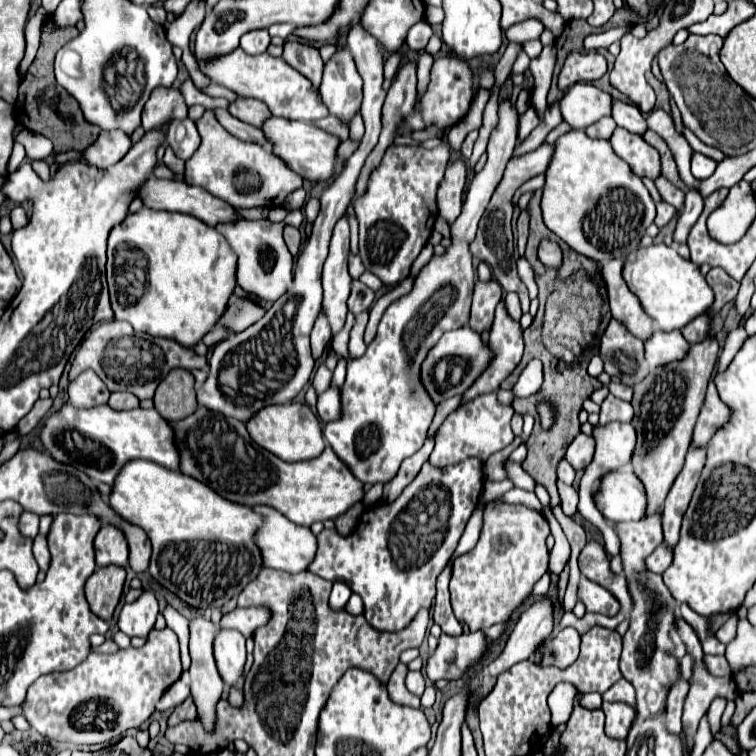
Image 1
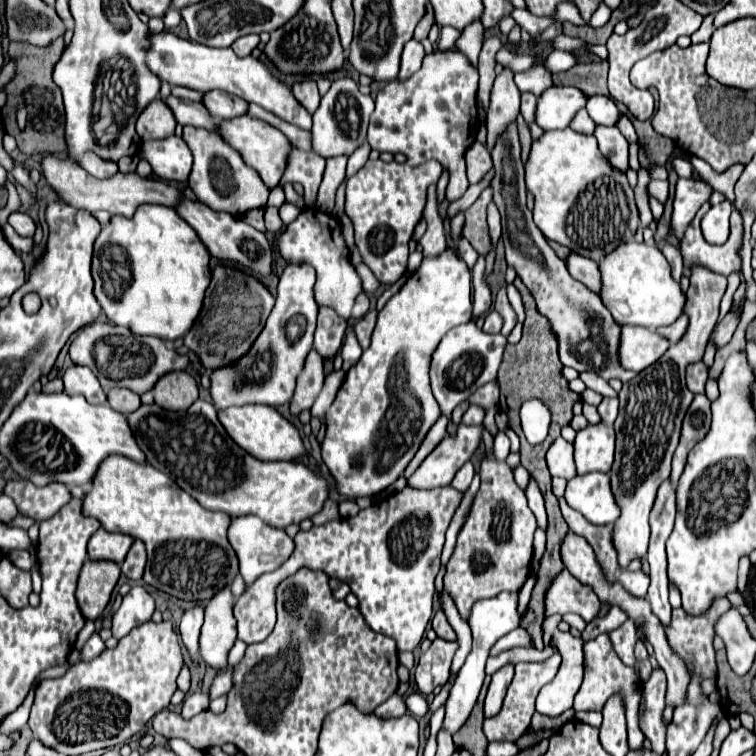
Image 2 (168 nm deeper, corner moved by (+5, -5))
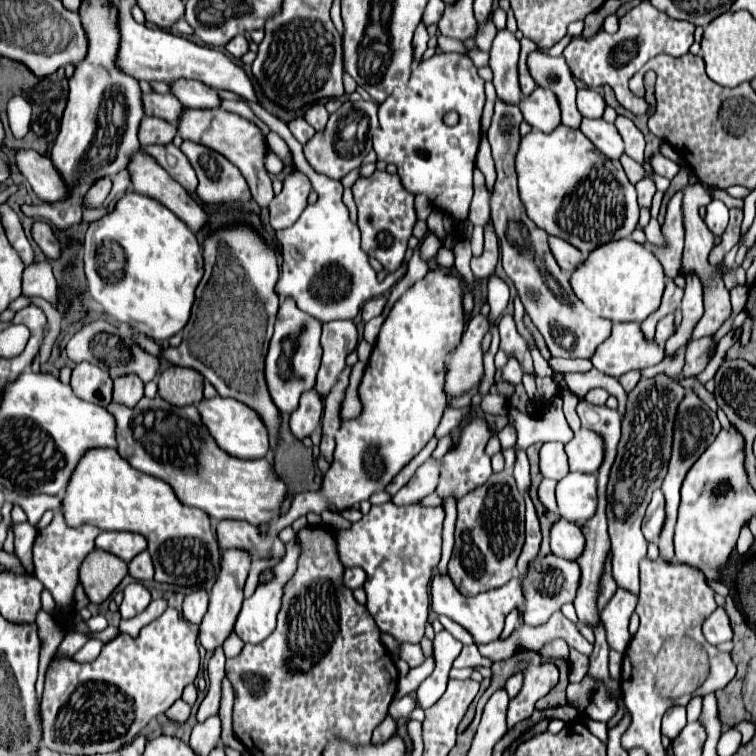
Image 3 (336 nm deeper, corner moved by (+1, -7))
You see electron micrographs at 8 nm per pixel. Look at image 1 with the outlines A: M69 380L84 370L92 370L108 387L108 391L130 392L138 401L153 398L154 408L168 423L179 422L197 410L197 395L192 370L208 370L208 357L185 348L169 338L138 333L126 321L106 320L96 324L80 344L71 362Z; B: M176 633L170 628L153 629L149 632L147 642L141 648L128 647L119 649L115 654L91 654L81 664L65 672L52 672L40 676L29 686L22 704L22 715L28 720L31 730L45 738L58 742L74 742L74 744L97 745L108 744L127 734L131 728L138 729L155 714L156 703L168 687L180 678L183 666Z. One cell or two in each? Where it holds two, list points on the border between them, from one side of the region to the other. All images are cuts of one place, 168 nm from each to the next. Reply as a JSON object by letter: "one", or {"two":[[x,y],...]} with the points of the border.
{"A":{"two":[[190,371],[182,367],[172,369],[157,384],[153,397]]},"B":"one"}

